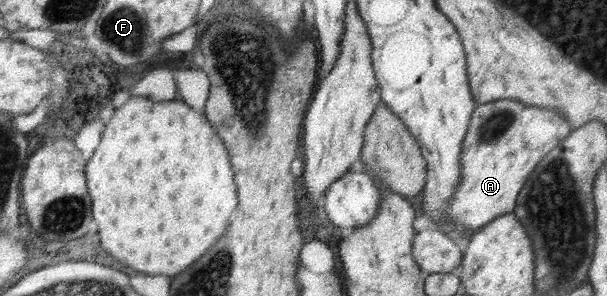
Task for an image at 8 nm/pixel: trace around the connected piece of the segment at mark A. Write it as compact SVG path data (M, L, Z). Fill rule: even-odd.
M513 99L477 104L463 139L460 183L447 201L444 217L465 227L473 236L494 218L514 210L531 172L569 134L571 126L555 109L528 105Z

